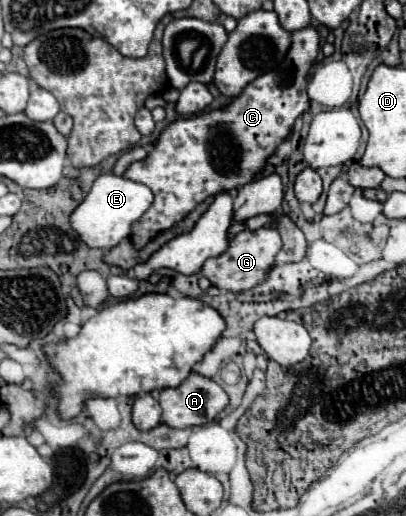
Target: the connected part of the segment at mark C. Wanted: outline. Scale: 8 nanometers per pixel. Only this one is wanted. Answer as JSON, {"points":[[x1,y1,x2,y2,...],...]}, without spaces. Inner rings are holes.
{"points":[[313,27,293,31,287,65,259,75,239,97,221,109,173,121,161,131,153,151,143,161,129,165,123,175,131,181,145,183,155,195,155,203,131,227,135,249,145,247,157,233,179,223,207,197,255,181,255,175,265,169,287,125,293,125,295,119,309,109,307,77,317,53,319,35]]}

